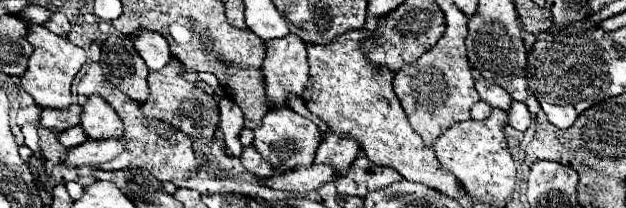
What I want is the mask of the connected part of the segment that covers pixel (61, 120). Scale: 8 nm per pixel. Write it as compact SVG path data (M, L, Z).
M73 104L71 108L67 110L43 110L41 112L41 118L39 118L39 124L43 128L49 128L49 130L67 130L67 128L73 128L79 124L79 114L81 114L81 106L79 104Z

